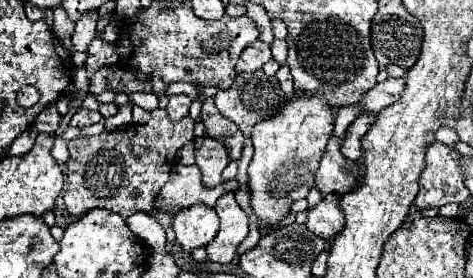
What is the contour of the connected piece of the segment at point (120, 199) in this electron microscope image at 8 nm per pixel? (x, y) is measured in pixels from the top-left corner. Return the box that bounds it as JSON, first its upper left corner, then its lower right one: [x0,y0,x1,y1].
[64,108,194,218]

